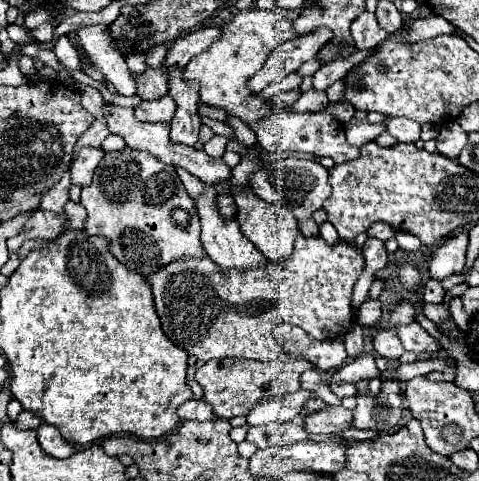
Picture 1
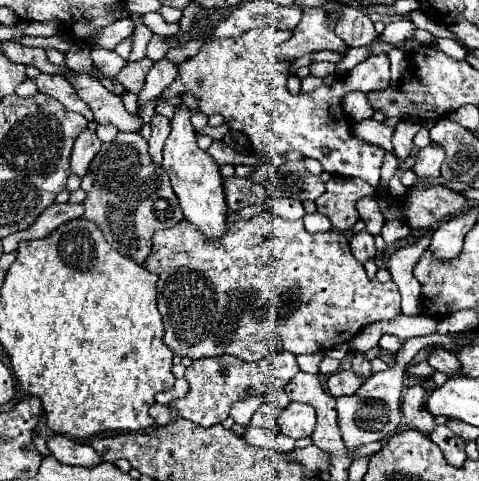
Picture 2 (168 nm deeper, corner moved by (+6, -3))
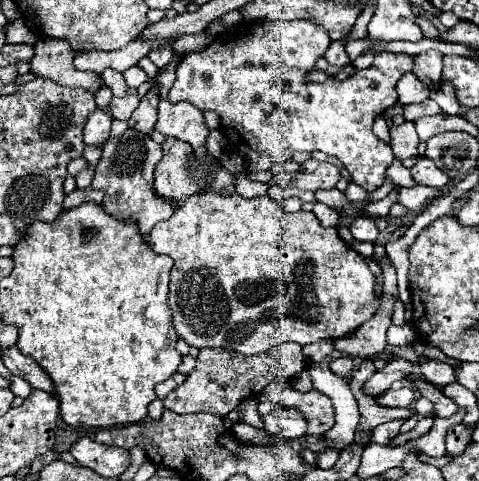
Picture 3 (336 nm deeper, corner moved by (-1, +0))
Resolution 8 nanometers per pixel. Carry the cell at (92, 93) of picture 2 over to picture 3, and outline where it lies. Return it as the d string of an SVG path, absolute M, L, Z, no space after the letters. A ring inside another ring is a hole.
M42 37L34 45L34 57L30 61L30 73L38 77L54 79L64 87L82 87L92 93L98 91L98 73L84 73L72 65L72 49L66 41Z

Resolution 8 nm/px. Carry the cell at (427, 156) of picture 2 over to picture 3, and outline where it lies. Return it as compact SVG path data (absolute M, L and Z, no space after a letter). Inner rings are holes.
M420 157L420 161L410 169L412 173L412 179L418 183L418 185L428 185L428 187L434 187L434 189L442 189L446 183L448 183L448 175L444 175L430 159L426 157Z

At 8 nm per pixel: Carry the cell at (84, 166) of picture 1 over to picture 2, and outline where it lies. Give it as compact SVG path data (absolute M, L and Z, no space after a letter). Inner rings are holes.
M89 130L81 132L75 140L73 154L71 154L71 160L69 160L71 172L77 174L77 176L85 176L85 172L87 172L91 160L95 158L95 154L99 152L99 148L101 148L101 140L93 132L89 132Z

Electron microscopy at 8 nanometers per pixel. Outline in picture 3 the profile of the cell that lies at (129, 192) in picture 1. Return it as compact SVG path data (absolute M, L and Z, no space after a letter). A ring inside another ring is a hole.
M128 129L122 137L110 139L104 143L102 159L96 167L96 175L92 181L94 189L102 189L106 193L102 205L106 213L120 221L138 223L144 237L152 231L152 227L160 221L166 221L174 213L174 205L156 197L154 193L154 167L162 159L162 147L154 143L148 135Z

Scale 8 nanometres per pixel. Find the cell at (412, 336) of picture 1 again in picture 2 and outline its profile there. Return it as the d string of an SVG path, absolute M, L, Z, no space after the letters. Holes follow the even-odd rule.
M433 348L433 354L429 354L429 362L427 364L431 368L435 368L435 370L445 372L449 378L451 376L457 376L457 370L459 370L459 364L457 364L455 354L451 354L445 348Z

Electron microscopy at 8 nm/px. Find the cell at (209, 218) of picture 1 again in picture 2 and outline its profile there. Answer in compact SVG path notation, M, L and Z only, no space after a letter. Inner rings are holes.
M185 104L175 106L175 114L171 118L171 134L167 136L163 146L163 168L171 178L171 186L179 198L185 220L193 222L193 226L197 226L197 230L201 230L201 234L205 234L209 242L217 242L227 230L227 224L225 224L227 204L225 204L225 194L221 186L223 178L219 174L219 166L215 164L215 160L197 146L195 142L197 134L189 118L191 118L191 112Z

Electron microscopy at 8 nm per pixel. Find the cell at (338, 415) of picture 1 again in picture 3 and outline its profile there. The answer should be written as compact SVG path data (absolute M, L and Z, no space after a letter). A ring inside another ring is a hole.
M276 407L272 413L262 417L264 431L270 435L286 437L286 439L300 439L306 435L306 419L300 411L290 407Z

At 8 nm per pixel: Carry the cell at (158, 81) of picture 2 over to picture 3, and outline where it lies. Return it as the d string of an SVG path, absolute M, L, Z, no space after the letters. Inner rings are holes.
M158 85L154 89L150 89L150 93L140 101L138 109L132 113L132 117L128 119L128 127L150 135L156 127L156 119L158 119Z

